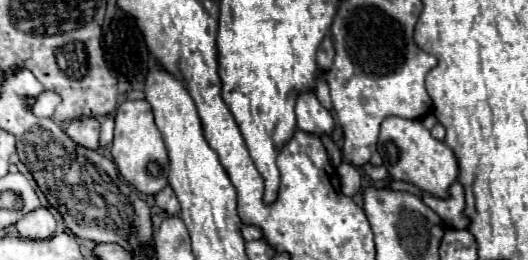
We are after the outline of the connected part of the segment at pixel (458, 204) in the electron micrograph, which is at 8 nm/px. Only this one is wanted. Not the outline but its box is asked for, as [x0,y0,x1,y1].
[422,182,470,230]

